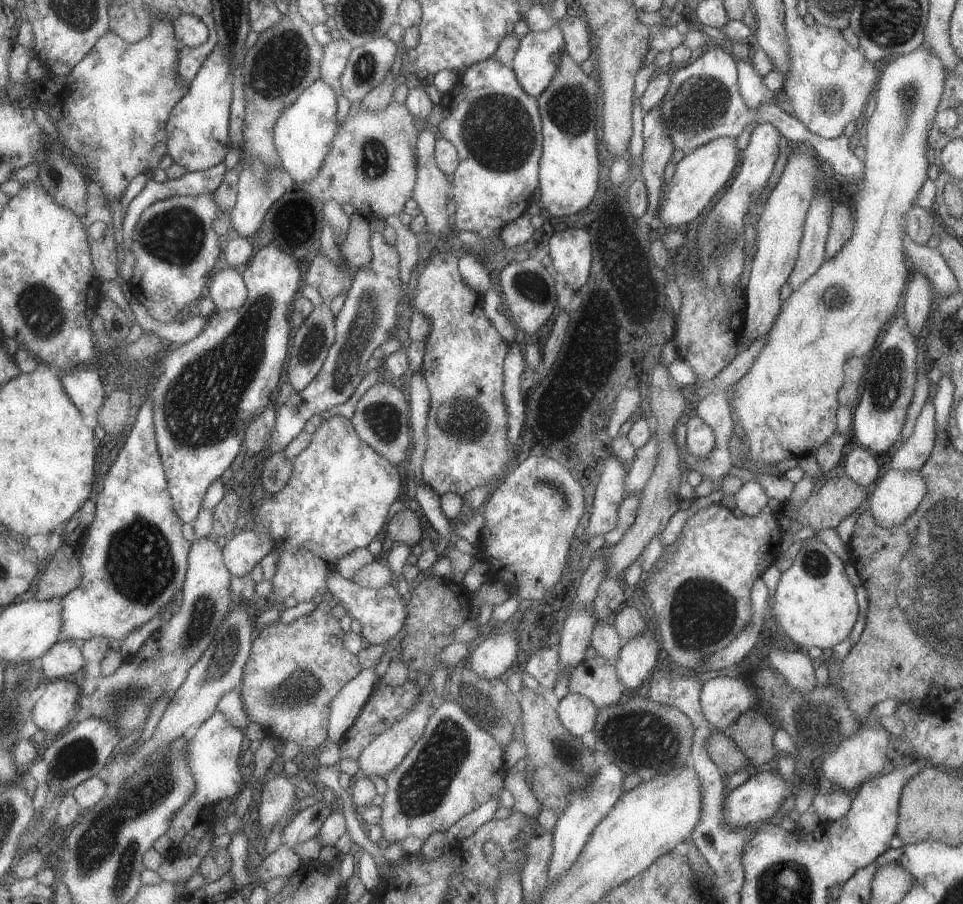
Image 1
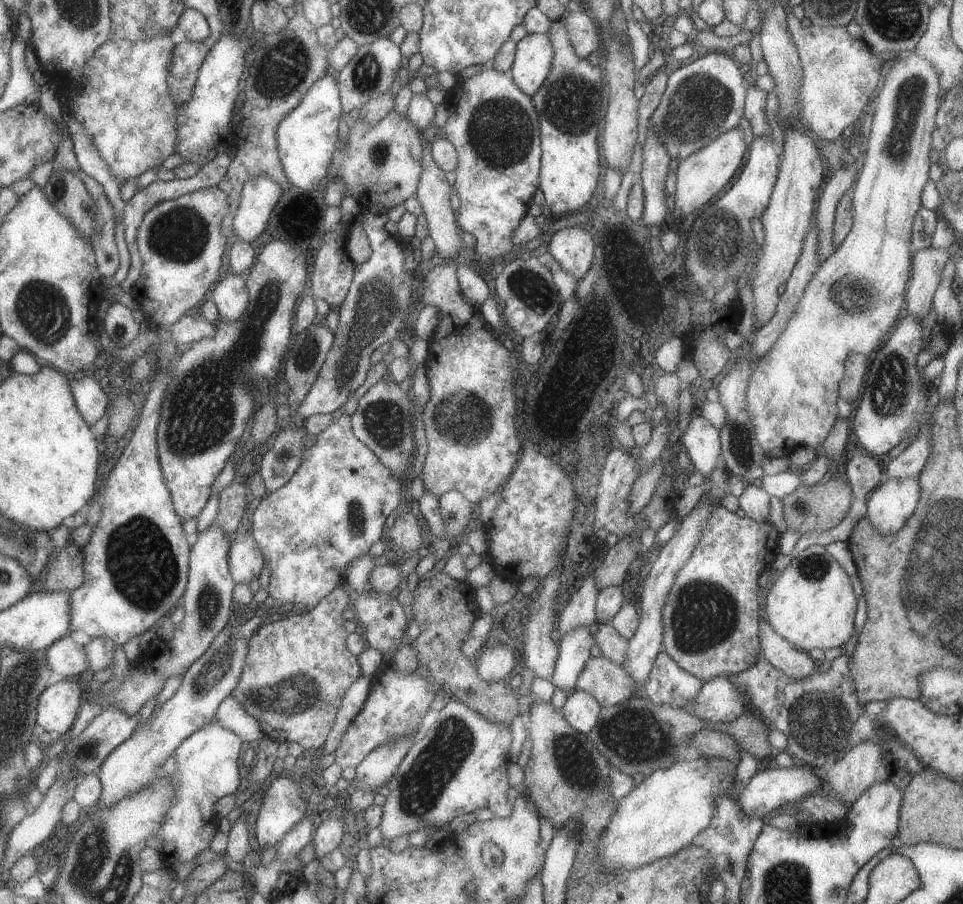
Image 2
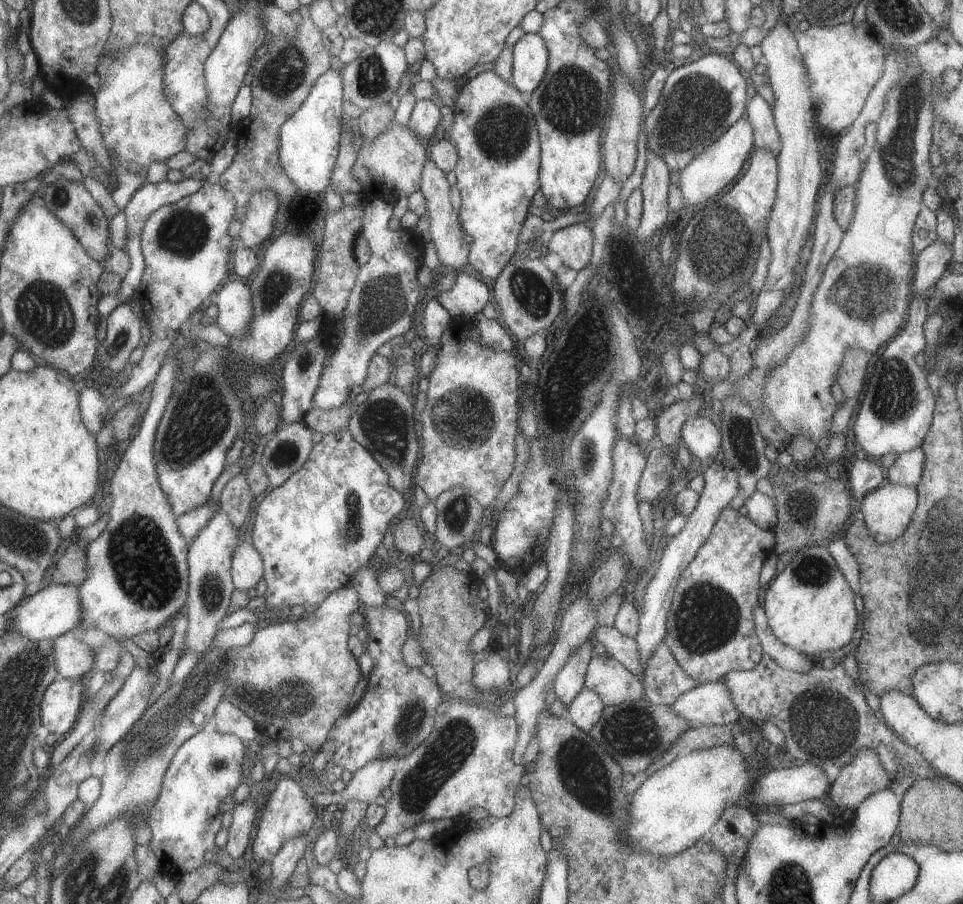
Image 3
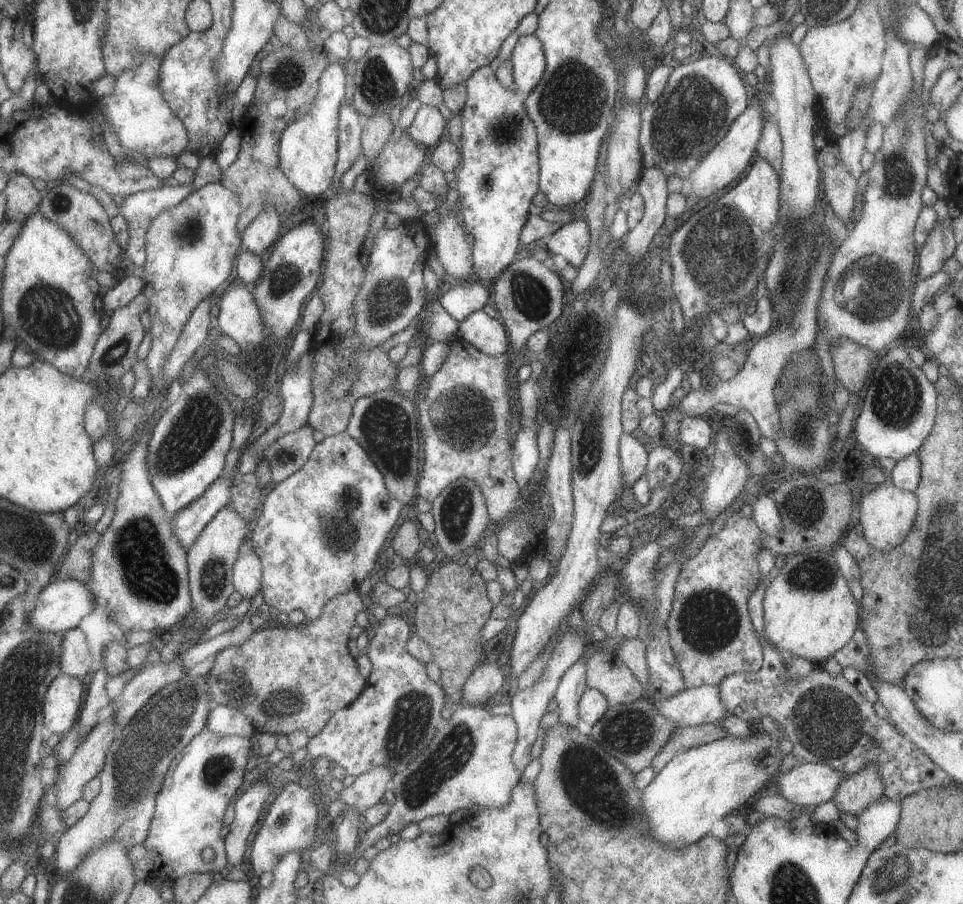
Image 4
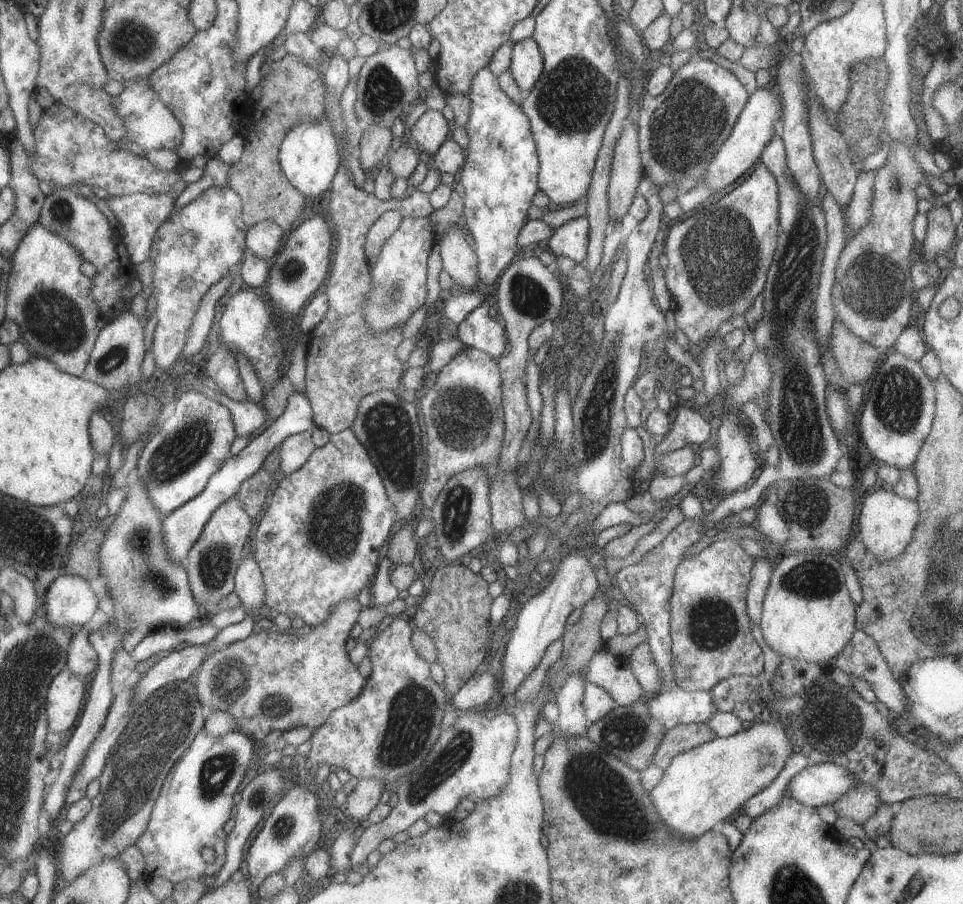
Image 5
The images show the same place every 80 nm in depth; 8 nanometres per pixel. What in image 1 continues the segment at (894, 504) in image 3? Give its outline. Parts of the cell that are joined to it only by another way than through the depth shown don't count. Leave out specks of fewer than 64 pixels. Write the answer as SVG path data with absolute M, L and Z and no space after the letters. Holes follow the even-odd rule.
M888 469L869 494L868 511L881 529L890 529L911 516L926 488L918 471Z

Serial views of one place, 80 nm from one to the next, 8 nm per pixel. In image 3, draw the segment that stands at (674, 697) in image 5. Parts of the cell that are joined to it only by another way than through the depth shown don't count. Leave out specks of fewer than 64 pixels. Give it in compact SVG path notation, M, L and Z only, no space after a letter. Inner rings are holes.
M723 679L714 683L695 685L668 705L677 716L693 726L721 726L741 721Z

